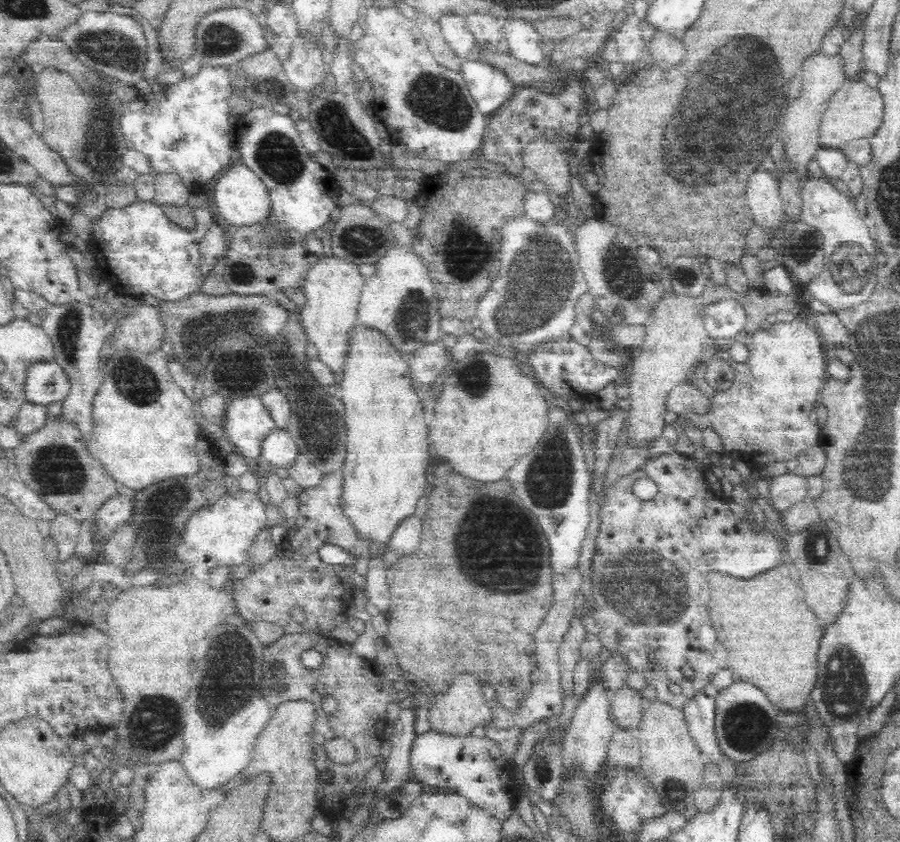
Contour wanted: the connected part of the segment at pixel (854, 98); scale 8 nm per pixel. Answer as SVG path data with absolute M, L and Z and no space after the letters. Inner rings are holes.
M861 77L848 81L834 92L819 124L818 145L820 150L840 150L846 142L874 135L882 122L882 98L877 88L870 87Z

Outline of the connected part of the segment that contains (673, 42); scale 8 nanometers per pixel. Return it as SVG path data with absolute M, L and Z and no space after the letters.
M654 34L647 49L653 58L652 65L661 70L670 70L686 56L686 43L682 42L682 38L668 34Z

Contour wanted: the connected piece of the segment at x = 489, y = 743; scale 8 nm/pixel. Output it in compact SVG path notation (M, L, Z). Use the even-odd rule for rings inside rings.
M428 728L417 732L410 749L410 765L414 778L423 784L442 787L466 797L481 809L504 822L514 809L514 799L510 794L508 782L498 776L510 762L502 754L502 746L485 734L476 736L470 733L442 732Z

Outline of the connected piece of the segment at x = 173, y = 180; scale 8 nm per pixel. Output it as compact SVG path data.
M172 173L154 175L152 187L154 187L154 196L151 201L158 208L181 207L187 204L190 190L186 190L184 185L180 185L180 179L177 175L172 175Z

